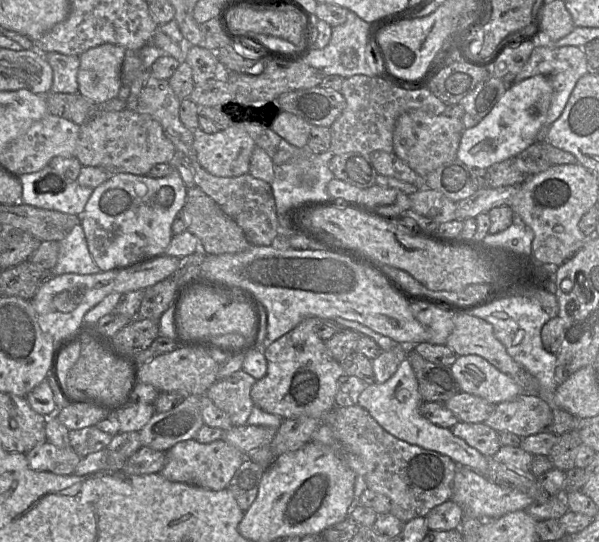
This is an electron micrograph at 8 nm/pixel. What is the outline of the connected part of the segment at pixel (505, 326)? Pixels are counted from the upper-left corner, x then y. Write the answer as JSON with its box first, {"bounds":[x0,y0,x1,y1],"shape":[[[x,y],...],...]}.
{"bounds":[468,293,558,410],"shape":[[[495,293],[485,303],[470,310],[468,315],[481,318],[492,325],[495,337],[504,345],[507,353],[538,381],[537,395],[548,403],[552,410],[557,408],[553,405],[558,386],[554,376],[557,356],[547,352],[541,341],[541,329],[551,318],[549,314],[529,298]]]}

